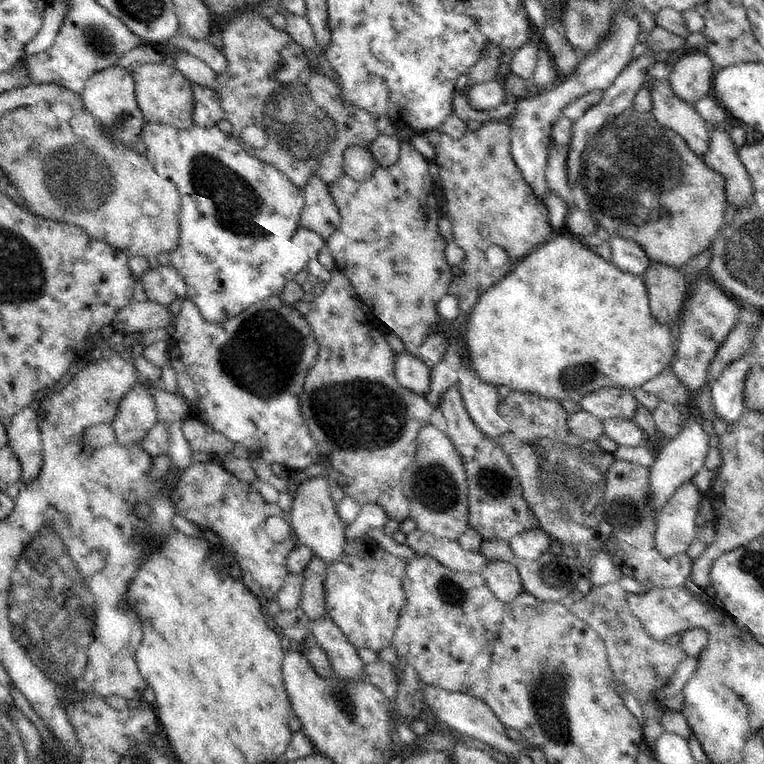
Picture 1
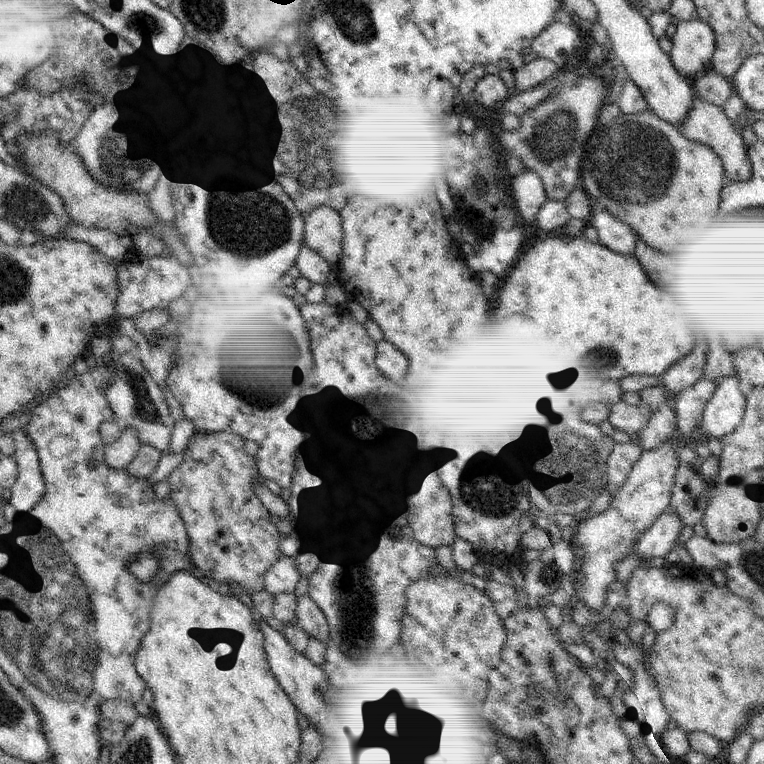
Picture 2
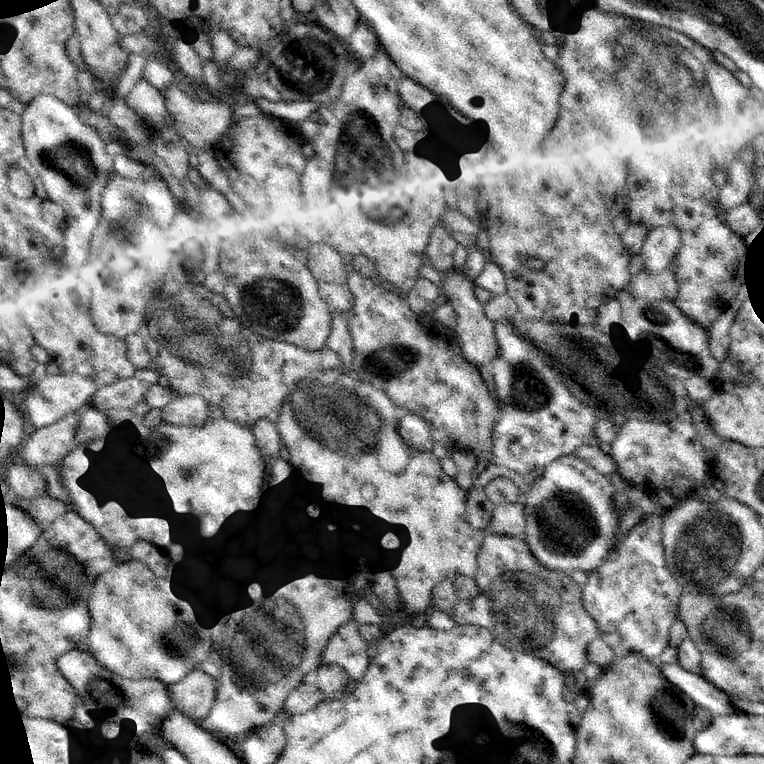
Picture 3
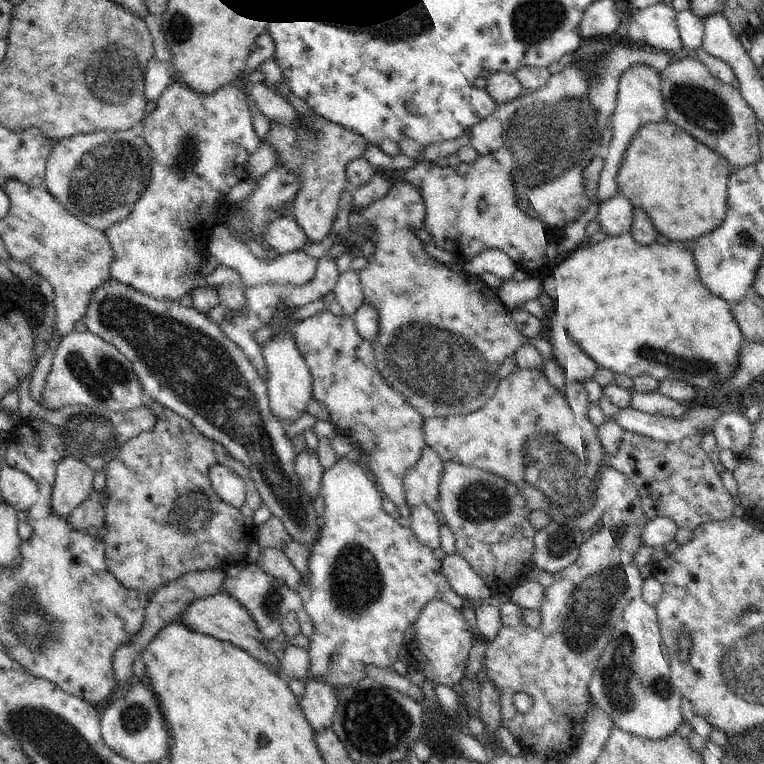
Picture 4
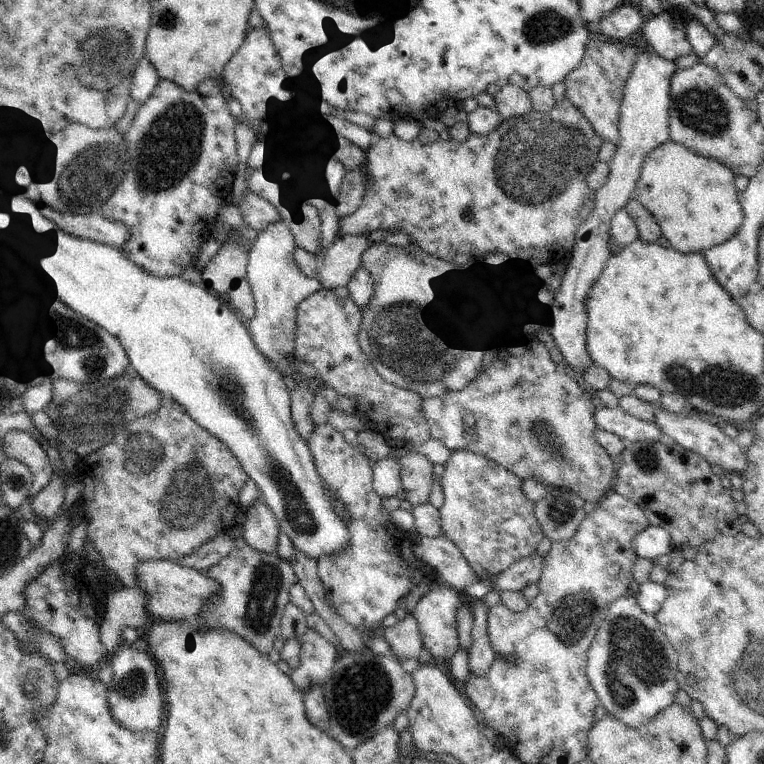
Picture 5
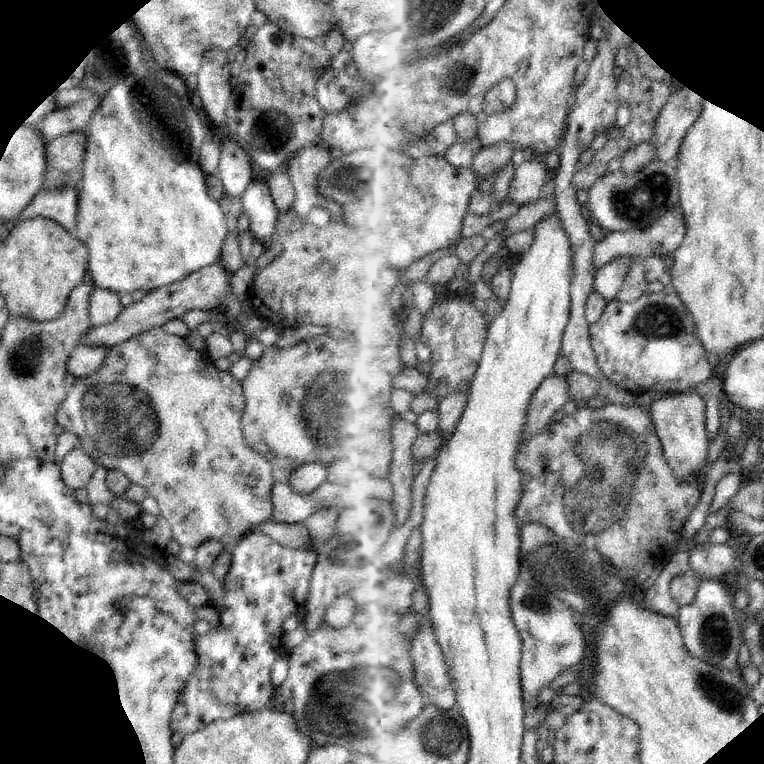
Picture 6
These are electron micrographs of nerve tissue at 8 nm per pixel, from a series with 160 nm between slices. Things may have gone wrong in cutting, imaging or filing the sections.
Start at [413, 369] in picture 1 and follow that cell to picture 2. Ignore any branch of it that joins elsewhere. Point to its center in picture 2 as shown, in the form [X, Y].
[393, 364]

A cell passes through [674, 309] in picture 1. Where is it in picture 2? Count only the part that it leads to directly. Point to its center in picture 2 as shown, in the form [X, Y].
[663, 268]

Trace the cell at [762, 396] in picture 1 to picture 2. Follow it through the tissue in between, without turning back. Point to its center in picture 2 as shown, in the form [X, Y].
[754, 368]

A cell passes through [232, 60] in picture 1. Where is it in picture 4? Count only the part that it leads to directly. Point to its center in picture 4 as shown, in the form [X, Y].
[318, 151]

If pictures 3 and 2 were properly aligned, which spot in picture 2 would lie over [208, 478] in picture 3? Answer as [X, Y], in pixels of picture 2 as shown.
[574, 311]

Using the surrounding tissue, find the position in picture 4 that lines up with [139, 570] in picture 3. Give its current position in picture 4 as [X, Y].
[662, 234]

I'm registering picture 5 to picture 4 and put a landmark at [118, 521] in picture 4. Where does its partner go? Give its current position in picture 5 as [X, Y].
[112, 505]

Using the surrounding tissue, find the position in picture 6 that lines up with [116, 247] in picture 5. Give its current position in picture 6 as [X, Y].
[449, 665]

